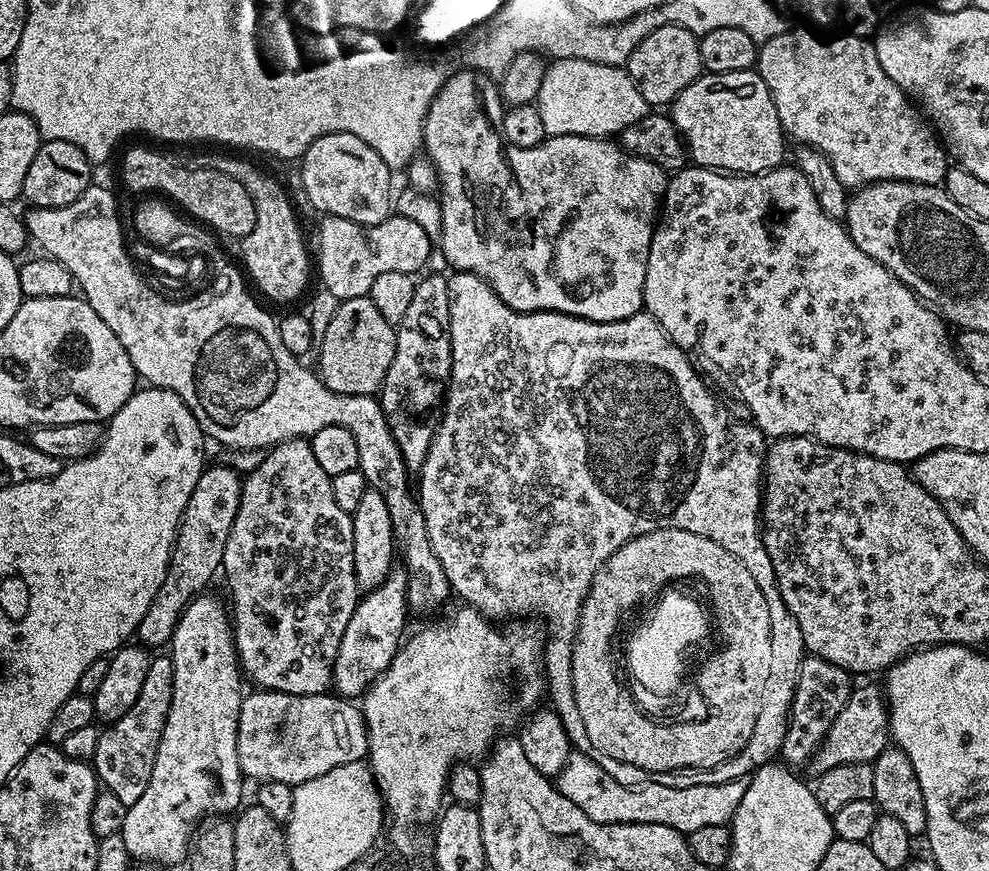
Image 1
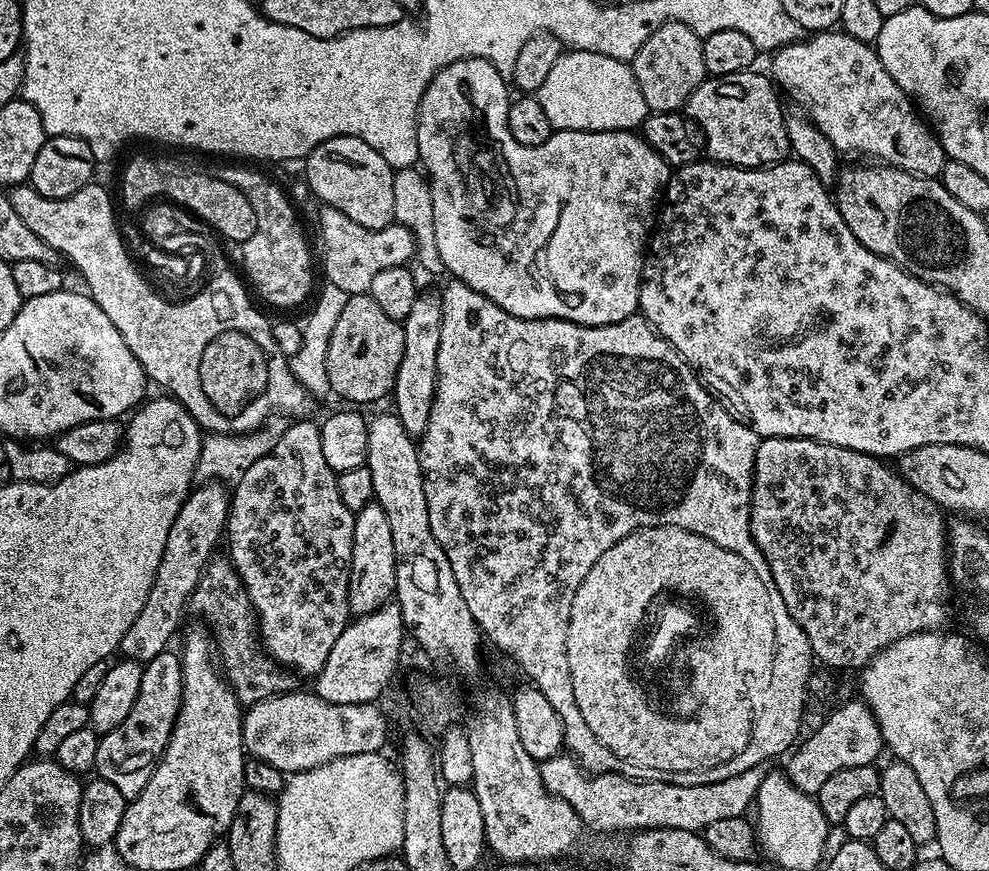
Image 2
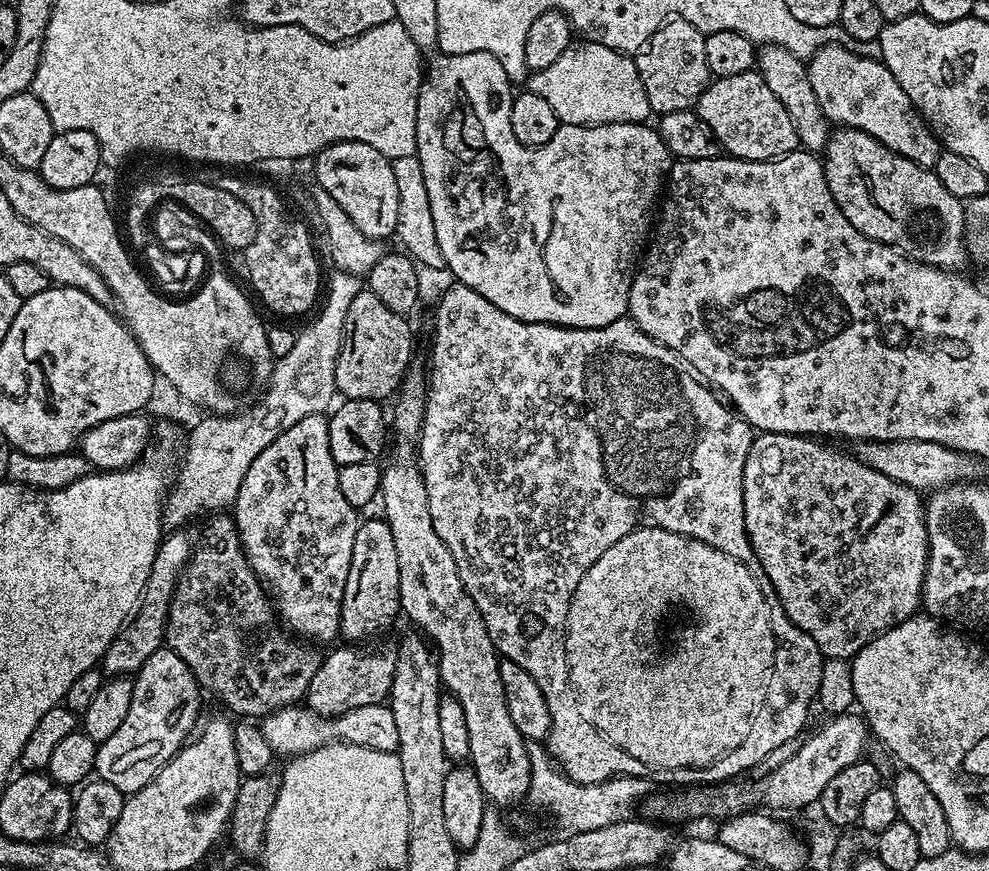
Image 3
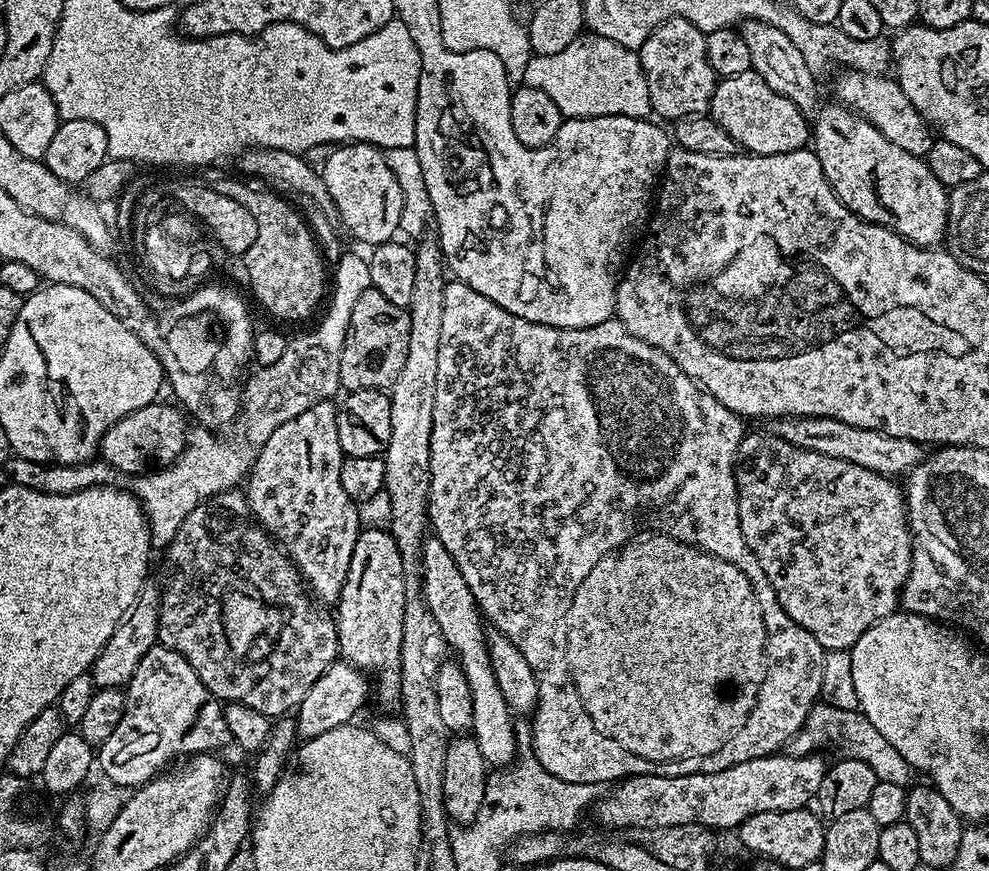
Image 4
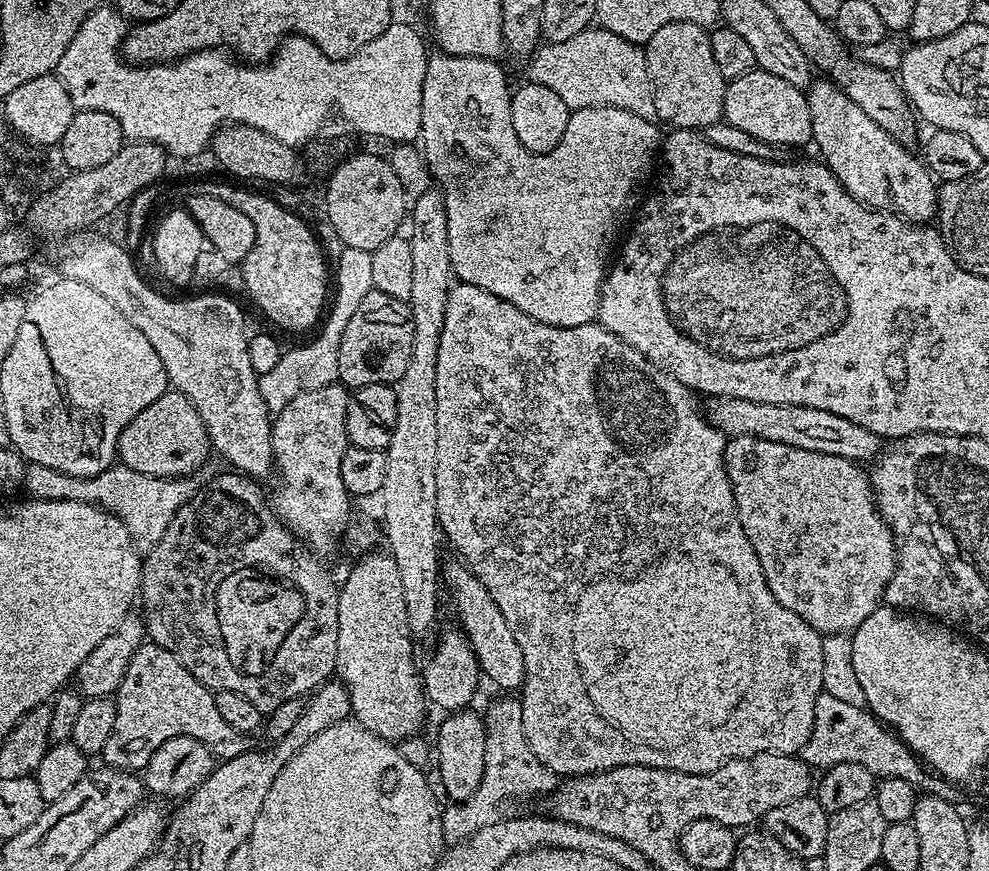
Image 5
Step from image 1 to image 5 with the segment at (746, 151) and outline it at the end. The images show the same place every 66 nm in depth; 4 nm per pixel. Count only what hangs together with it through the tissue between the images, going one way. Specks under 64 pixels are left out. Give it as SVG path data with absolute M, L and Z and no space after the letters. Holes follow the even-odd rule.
M758 67L725 83L723 119L730 126L738 126L738 130L767 144L774 144L780 150L813 143L807 95Z

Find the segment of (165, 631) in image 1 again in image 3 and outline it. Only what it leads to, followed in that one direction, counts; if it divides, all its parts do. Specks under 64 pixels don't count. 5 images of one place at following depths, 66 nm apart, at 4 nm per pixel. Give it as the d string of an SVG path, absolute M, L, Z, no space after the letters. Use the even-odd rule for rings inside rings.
M172 530L161 539L158 554L154 554L154 566L150 566L150 578L146 582L144 597L140 599L140 610L124 625L114 642L106 650L102 661L102 672L105 677L131 677L146 662L146 658L165 647L164 631L168 625L170 602L178 586L181 574L192 557L194 540L187 536L187 531Z

